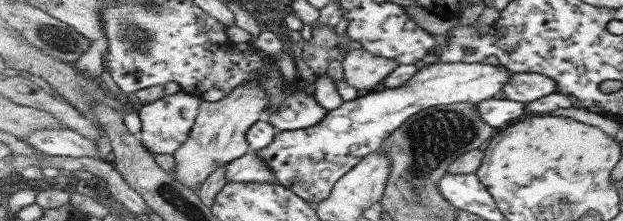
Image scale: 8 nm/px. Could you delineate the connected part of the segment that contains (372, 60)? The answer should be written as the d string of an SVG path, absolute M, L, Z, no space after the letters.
M363 47L352 50L342 61L345 81L359 94L381 88L382 81L399 64L396 59L375 55Z

